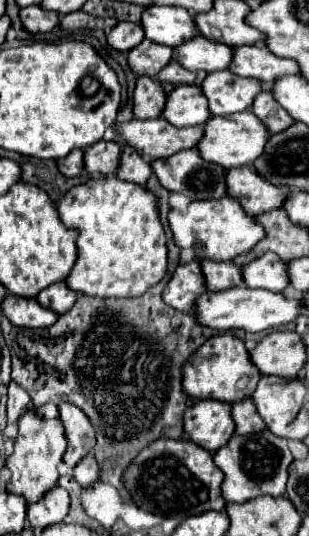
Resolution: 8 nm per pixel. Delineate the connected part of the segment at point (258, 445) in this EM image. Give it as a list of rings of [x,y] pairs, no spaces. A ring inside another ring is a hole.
[[[261,430],[257,434],[245,434],[245,436],[233,434],[233,438],[213,454],[213,462],[225,474],[225,480],[221,484],[223,498],[227,502],[243,504],[263,494],[283,496],[293,456],[285,438],[271,434],[271,430]]]

